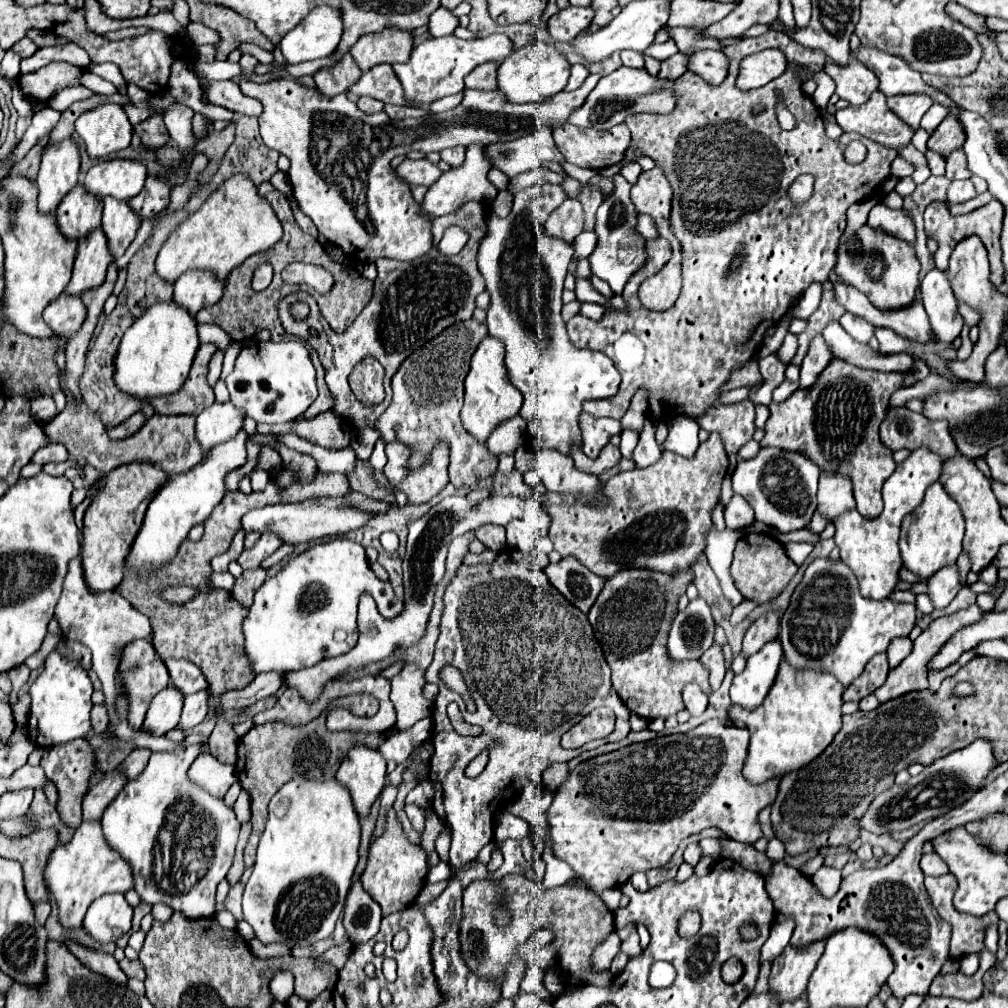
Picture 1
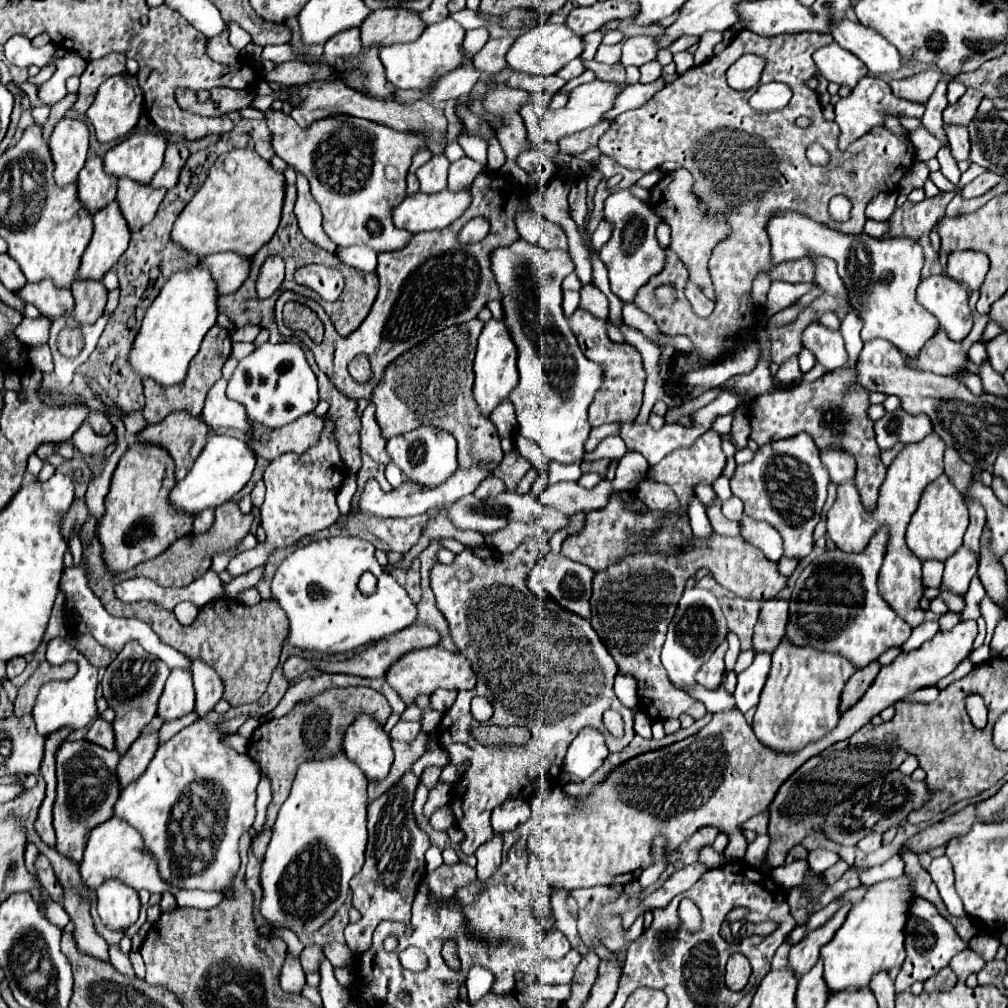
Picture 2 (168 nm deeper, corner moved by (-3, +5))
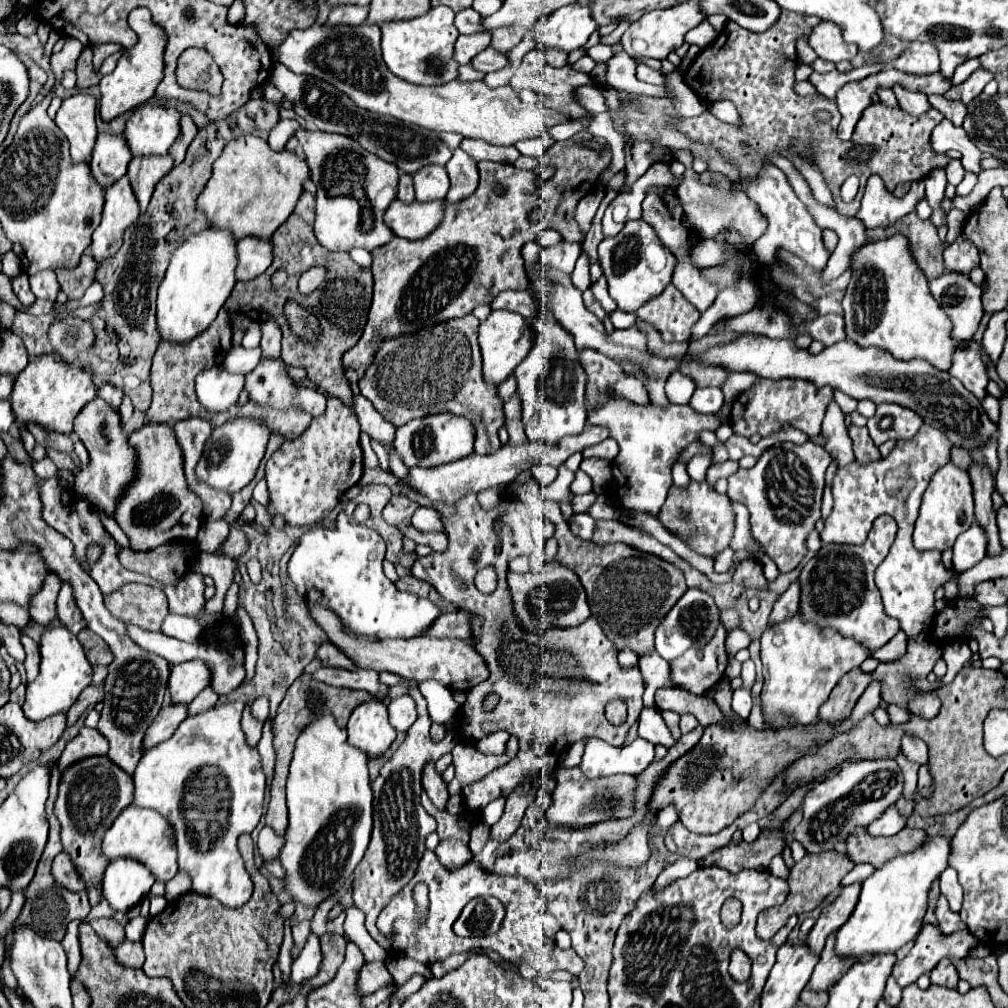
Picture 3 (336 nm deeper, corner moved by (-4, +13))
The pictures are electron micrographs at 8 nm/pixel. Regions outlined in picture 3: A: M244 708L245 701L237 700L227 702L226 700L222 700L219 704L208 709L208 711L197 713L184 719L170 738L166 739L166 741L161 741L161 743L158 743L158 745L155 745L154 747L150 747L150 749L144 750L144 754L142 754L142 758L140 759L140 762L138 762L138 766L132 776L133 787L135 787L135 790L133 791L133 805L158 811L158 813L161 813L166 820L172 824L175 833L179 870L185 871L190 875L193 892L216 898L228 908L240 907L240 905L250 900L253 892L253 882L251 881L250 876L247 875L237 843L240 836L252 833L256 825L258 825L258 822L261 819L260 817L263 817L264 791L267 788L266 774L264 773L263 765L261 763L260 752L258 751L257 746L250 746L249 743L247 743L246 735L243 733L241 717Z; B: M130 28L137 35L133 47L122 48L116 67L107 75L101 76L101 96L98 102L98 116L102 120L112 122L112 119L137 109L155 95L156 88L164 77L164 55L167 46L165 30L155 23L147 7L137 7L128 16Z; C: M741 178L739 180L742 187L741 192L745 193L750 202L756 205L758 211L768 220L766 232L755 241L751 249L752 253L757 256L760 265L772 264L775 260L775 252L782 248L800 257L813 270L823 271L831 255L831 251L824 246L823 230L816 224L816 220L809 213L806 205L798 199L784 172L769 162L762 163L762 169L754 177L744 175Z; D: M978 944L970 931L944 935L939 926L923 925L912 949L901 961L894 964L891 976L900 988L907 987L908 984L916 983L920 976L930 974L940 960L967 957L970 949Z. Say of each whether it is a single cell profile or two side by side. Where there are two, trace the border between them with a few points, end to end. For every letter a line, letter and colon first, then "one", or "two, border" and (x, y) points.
A: one
B: one
C: one
D: one

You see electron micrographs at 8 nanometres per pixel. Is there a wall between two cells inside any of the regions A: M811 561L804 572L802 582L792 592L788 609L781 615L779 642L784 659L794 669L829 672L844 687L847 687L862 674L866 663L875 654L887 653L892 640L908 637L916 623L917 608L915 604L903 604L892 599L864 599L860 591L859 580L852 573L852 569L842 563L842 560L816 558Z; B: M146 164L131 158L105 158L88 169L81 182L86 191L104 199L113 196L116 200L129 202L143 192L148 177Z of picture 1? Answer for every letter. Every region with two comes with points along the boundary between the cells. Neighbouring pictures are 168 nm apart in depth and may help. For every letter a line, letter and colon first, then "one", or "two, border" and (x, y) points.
A: one
B: one

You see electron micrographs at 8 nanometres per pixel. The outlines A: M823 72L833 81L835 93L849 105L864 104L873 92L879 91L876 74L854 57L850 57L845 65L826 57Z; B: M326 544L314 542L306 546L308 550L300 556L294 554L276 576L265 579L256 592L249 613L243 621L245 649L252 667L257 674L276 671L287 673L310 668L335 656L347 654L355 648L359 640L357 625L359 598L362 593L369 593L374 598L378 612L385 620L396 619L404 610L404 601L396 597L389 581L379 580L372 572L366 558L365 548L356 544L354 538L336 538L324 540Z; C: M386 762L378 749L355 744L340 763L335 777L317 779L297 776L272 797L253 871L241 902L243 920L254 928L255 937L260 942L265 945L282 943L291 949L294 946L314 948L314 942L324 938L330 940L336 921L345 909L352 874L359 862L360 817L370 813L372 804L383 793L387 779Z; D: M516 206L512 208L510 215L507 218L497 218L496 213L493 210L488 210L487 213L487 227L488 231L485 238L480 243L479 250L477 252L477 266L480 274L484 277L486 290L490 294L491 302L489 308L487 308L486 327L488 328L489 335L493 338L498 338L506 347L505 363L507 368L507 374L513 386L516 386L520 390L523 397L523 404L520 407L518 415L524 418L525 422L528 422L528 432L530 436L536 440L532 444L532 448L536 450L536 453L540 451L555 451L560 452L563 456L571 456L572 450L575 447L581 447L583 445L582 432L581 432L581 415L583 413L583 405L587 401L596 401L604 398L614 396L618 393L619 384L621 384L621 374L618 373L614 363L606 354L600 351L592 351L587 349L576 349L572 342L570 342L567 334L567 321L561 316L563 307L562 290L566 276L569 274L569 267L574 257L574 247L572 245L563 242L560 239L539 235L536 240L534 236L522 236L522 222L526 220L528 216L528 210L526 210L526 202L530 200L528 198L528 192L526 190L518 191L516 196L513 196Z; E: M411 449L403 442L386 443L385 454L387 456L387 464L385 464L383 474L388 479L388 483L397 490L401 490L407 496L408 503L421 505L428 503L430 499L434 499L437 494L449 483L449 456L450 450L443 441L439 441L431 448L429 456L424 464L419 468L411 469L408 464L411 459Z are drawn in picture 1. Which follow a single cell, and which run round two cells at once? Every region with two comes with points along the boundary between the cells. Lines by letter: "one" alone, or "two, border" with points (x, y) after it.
A: one
B: one
C: two, border (334, 777), (350, 792), (354, 809), (359, 817)
D: one
E: one

